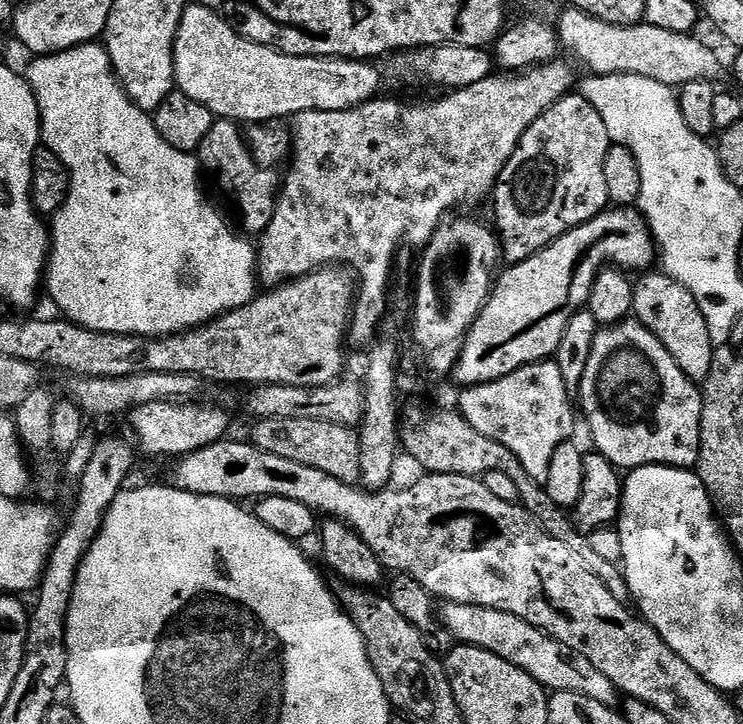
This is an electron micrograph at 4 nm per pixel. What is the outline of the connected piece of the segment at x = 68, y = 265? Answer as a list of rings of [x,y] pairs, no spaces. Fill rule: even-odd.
[[[93,42],[80,44],[69,52],[56,52],[52,56],[41,56],[31,61],[33,64],[26,71],[26,79],[32,88],[34,98],[40,111],[40,139],[43,147],[50,149],[66,166],[72,183],[68,187],[66,202],[50,220],[50,255],[46,265],[46,292],[52,295],[54,303],[60,307],[59,315],[89,328],[95,332],[109,332],[119,336],[178,336],[189,332],[201,324],[209,324],[226,312],[246,306],[258,295],[258,248],[247,235],[235,232],[224,221],[224,216],[204,197],[200,189],[202,169],[195,155],[180,152],[162,134],[158,134],[156,121],[149,113],[144,112],[128,97],[120,81],[112,71],[108,49],[103,43]]]

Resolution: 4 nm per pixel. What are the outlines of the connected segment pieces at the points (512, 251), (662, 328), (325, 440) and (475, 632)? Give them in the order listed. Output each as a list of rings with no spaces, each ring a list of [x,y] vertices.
[[[569,94],[561,98],[557,104],[550,106],[522,134],[520,144],[514,154],[506,162],[496,181],[496,224],[494,231],[500,241],[503,259],[509,265],[520,264],[535,252],[540,252],[547,244],[552,244],[559,236],[593,220],[609,207],[606,175],[603,169],[609,148],[613,146],[608,136],[606,122],[602,122],[602,114],[594,110],[594,106],[579,94]]]
[[[652,270],[635,281],[632,310],[635,319],[651,330],[666,350],[670,350],[670,358],[678,362],[678,370],[682,370],[693,384],[703,385],[714,366],[716,348],[710,342],[710,326],[706,326],[706,318],[702,318],[694,294],[667,272]]]
[[[256,420],[251,443],[257,444],[266,454],[278,454],[278,458],[290,458],[290,462],[302,462],[302,466],[314,466],[334,474],[342,482],[355,485],[360,478],[360,438],[353,429],[334,426],[330,422],[298,422],[285,420]]]
[[[441,603],[438,608],[439,623],[452,635],[453,641],[460,644],[472,644],[476,648],[486,650],[490,654],[498,654],[498,658],[506,658],[510,666],[518,666],[518,670],[526,670],[534,679],[552,692],[573,692],[586,698],[594,698],[594,702],[612,706],[617,702],[618,693],[614,682],[594,666],[594,662],[586,662],[577,652],[570,651],[545,632],[539,632],[530,622],[522,622],[522,618],[514,618],[514,614],[506,614],[502,610],[483,608],[473,604]]]

